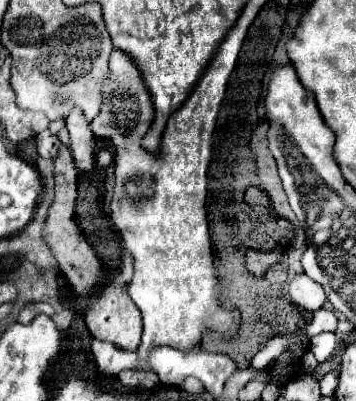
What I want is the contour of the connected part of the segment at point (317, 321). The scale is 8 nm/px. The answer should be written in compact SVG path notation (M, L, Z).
M317 309L313 313L313 321L309 323L311 335L321 333L321 331L335 331L335 329L337 329L337 317L335 317L335 313L331 313L327 309Z

